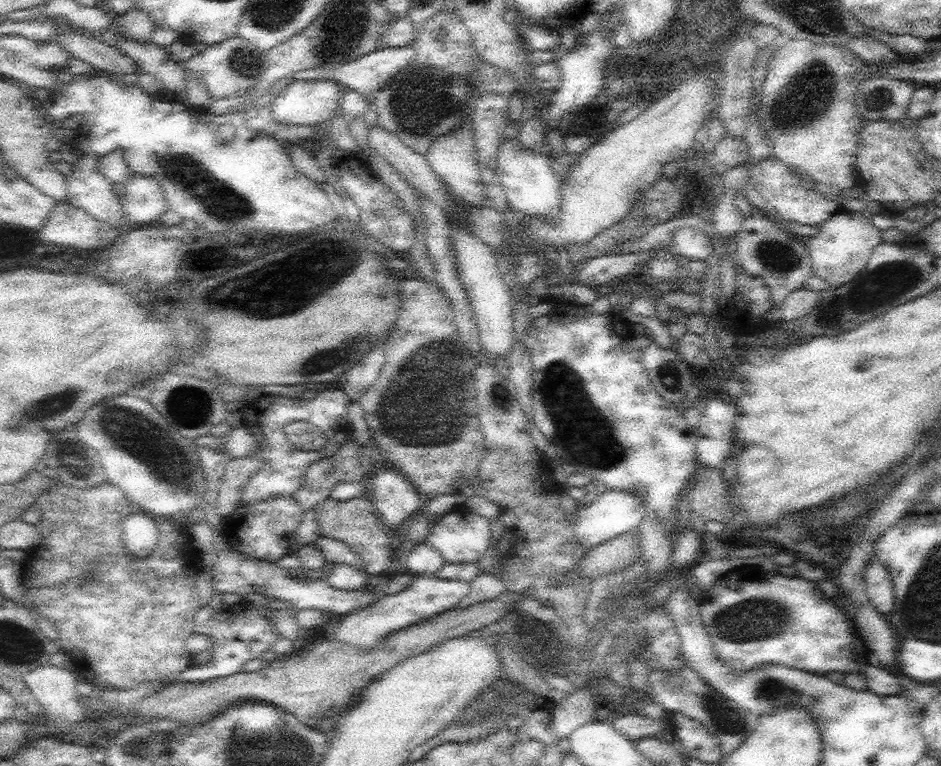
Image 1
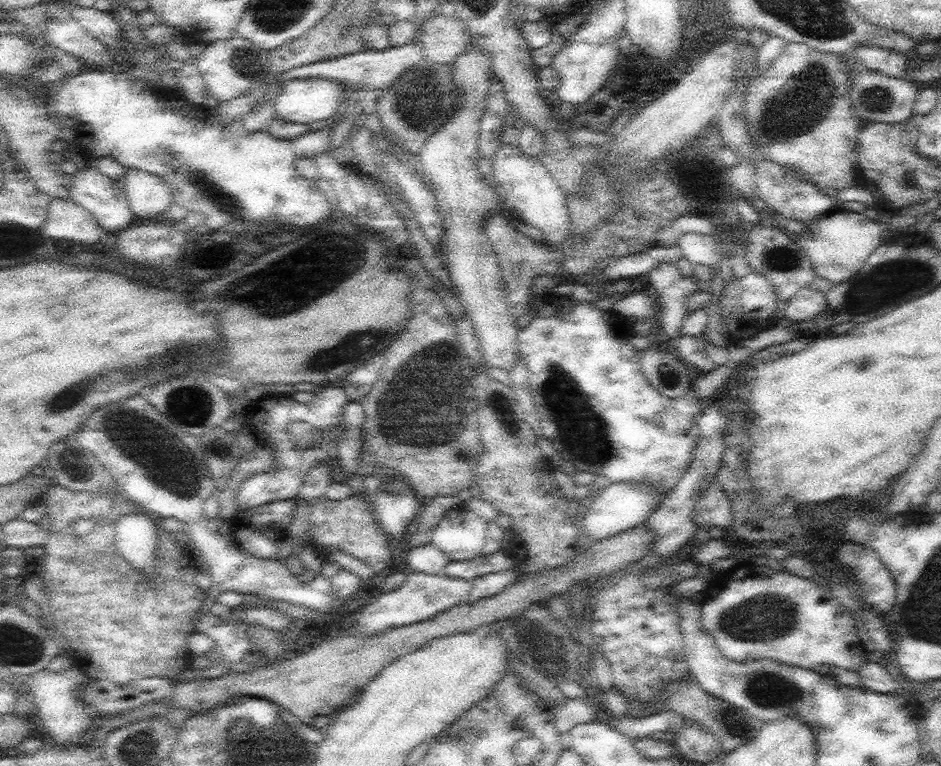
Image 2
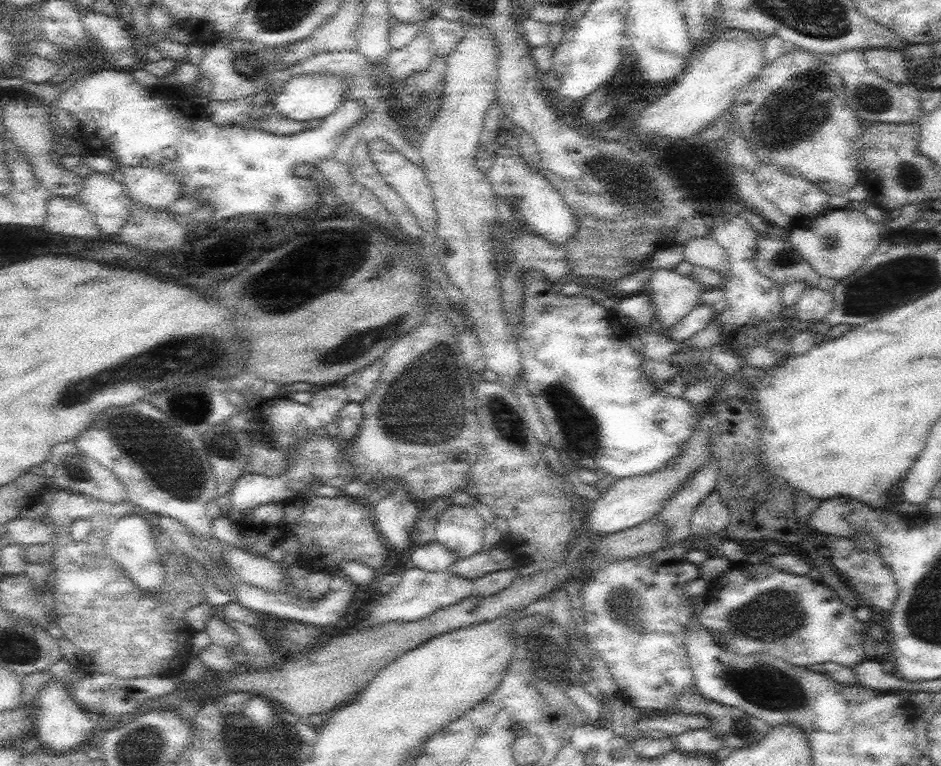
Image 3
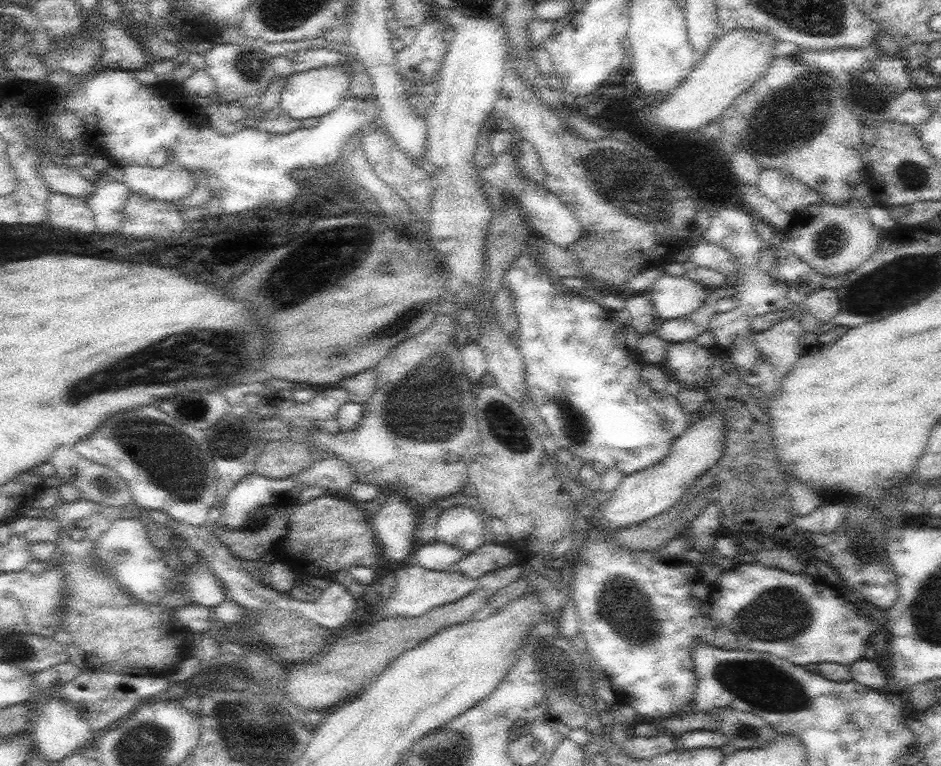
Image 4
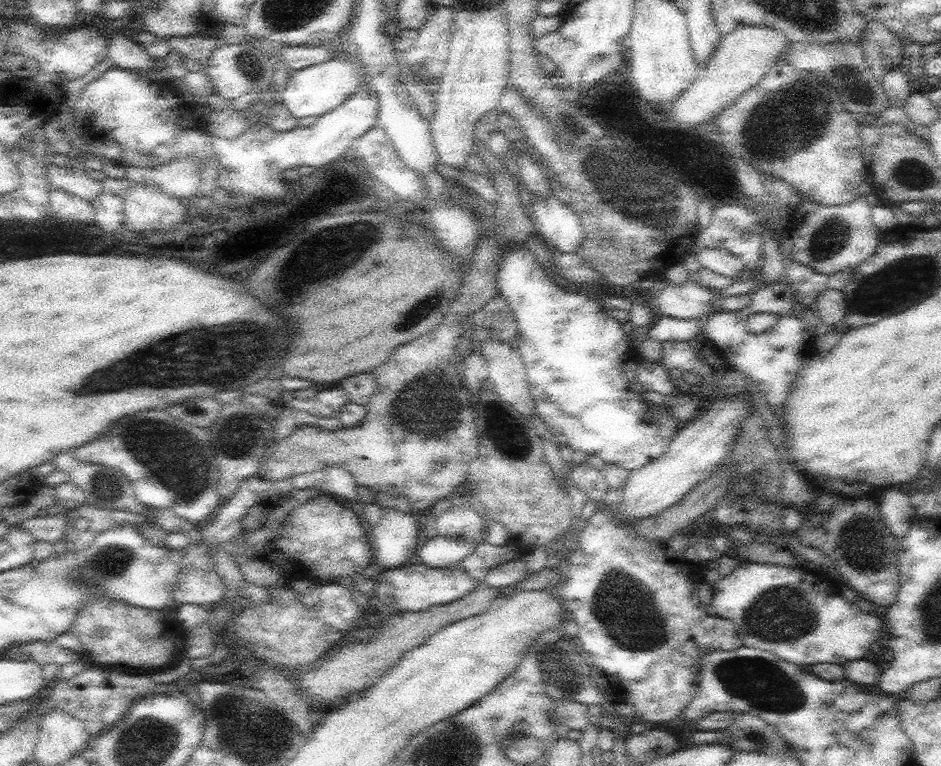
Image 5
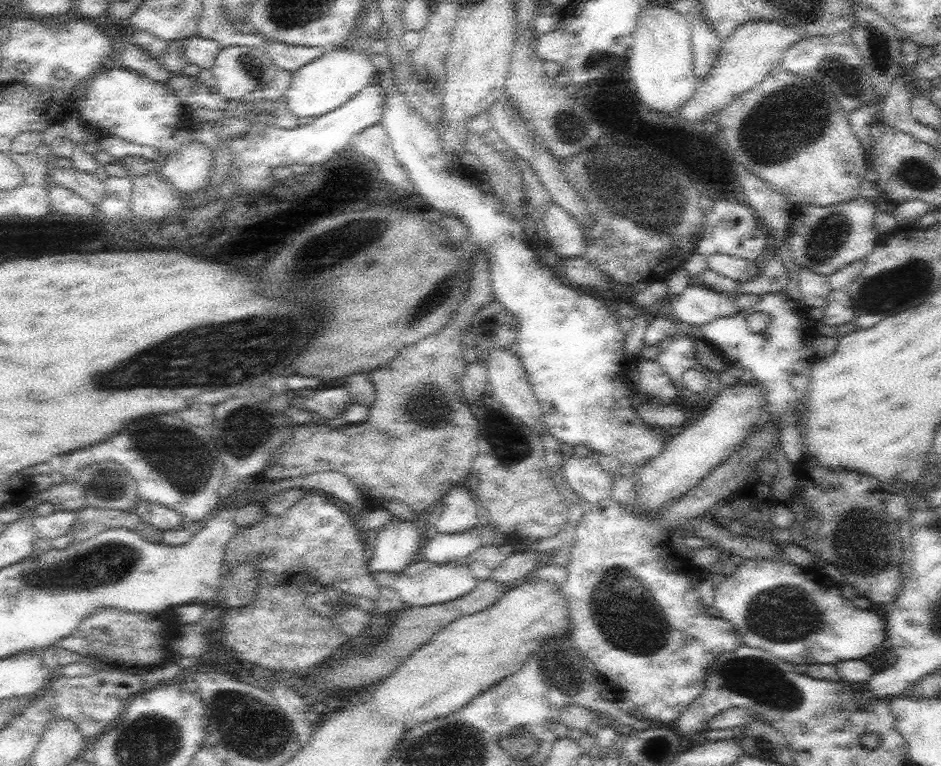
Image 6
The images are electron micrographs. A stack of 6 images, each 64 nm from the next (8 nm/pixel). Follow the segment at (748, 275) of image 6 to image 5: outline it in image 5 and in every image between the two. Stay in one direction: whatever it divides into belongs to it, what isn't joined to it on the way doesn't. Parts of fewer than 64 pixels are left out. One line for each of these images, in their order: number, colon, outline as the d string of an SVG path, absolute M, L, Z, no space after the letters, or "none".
5: M709 246L709 248L703 248L699 252L693 252L693 256L695 256L695 262L701 264L701 268L707 268L715 274L729 278L729 280L745 270L743 264L741 264L741 258L737 258L731 252L721 250L721 248Z

